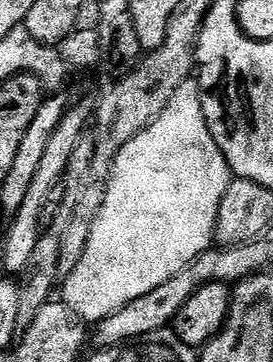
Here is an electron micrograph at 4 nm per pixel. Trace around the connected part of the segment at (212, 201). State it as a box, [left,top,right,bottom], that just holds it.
[61,81,232,324]

